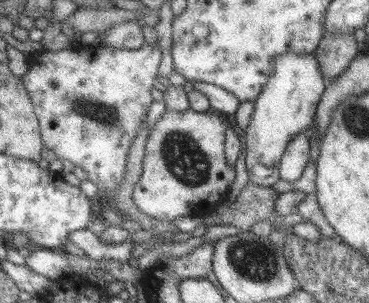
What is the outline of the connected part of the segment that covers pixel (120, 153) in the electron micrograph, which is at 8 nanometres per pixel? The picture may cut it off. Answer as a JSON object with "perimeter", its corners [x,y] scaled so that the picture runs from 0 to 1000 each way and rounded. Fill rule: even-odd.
{"perimeter":[[[274,139],[244,149],[236,165],[163,162],[119,165],[98,155],[76,182],[79,238],[62,251],[68,287],[79,294],[98,376],[108,389],[119,475],[149,502],[163,528],[182,528],[228,561],[236,594],[268,617],[279,644],[287,627],[317,627],[347,568],[350,502],[360,462],[393,409],[404,350],[415,337],[409,297],[428,274],[431,218],[442,205],[436,145],[393,142],[377,165],[279,152]]]}

